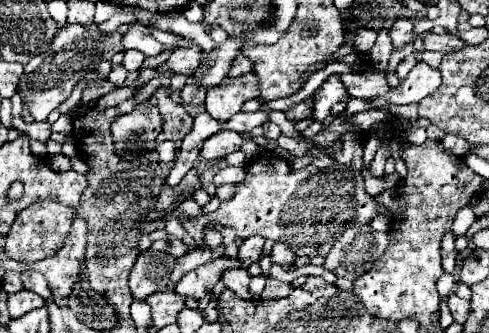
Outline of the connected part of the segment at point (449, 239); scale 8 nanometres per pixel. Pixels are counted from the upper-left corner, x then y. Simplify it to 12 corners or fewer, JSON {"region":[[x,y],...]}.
{"region":[[447,232],[441,242],[443,270],[453,274],[457,262],[455,236]]}

